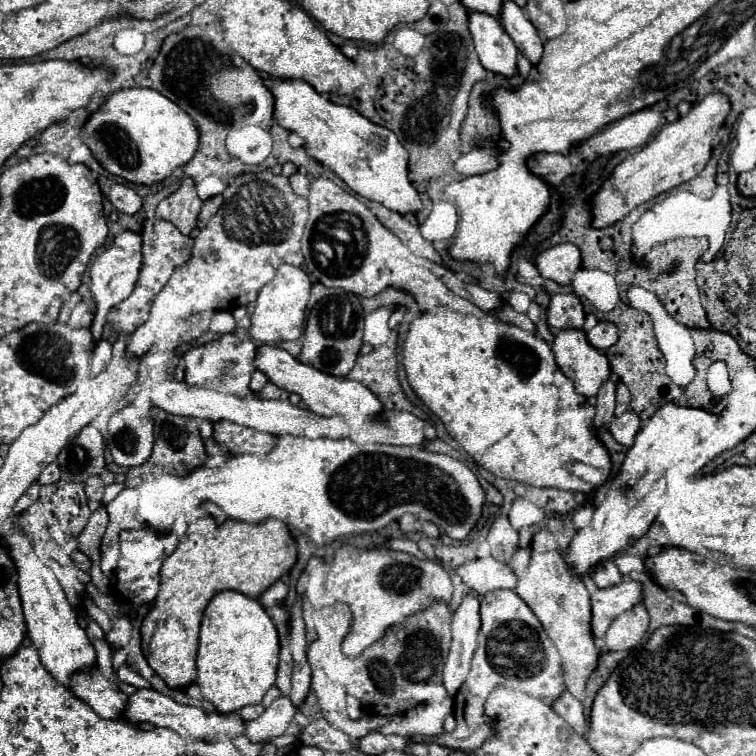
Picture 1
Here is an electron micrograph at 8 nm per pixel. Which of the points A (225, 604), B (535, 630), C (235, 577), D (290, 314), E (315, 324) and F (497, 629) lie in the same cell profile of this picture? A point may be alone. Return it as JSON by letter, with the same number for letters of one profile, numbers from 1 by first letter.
{"A":1,"B":2,"C":3,"D":4,"E":5,"F":2}

